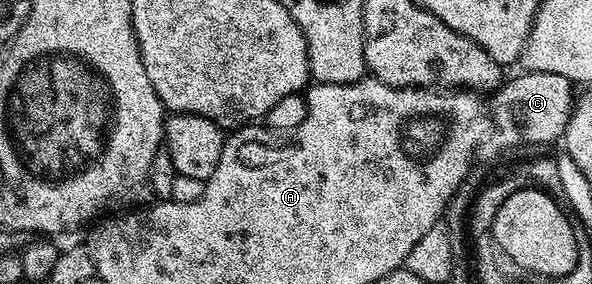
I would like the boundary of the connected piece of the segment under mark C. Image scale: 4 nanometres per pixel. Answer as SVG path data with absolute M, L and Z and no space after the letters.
M525 70L518 78L513 78L497 87L492 95L491 126L509 146L517 146L525 141L529 146L541 146L562 137L573 115L575 105L574 83L567 76L555 72L535 72Z

